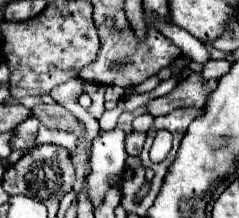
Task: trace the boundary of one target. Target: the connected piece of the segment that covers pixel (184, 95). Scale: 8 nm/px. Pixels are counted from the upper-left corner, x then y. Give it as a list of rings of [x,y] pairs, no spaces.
[[[189,73],[169,95],[151,99],[147,109],[153,117],[159,117],[177,107],[203,107],[215,89],[217,79],[203,79],[197,73]]]

